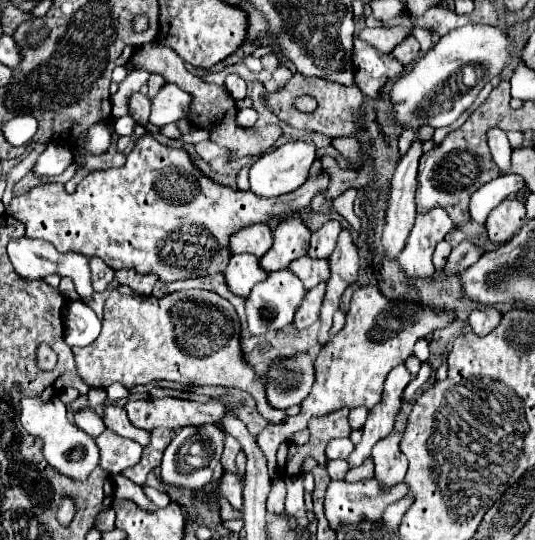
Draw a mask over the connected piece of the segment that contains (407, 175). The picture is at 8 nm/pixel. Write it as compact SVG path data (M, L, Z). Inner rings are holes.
M414 142L408 154L400 160L392 178L388 214L386 214L384 234L382 234L384 250L392 258L396 258L402 252L410 228L414 226L414 214L416 214L414 194L418 188L416 172L418 172L420 156L422 156L422 146L420 142Z

